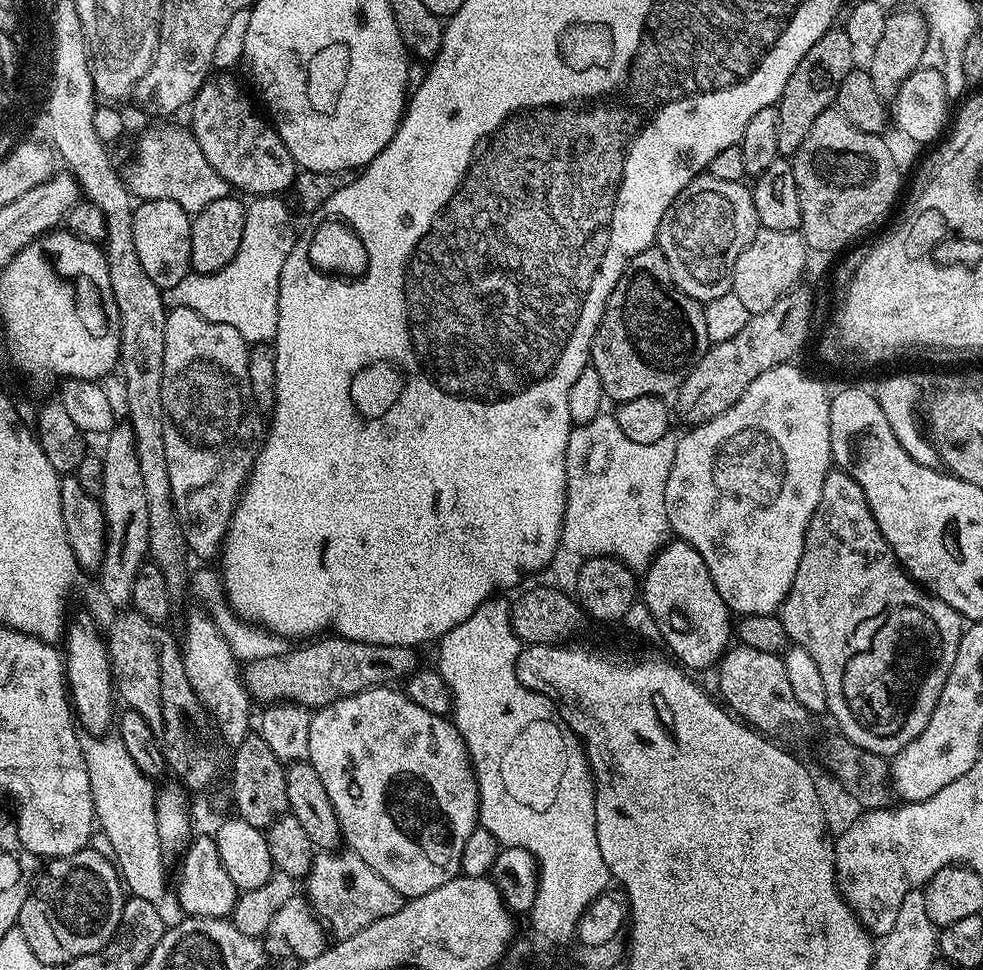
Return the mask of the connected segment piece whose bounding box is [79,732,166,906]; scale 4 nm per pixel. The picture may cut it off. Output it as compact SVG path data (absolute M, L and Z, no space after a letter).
M81 733L79 749L82 750L87 773L90 774L97 825L114 848L113 861L125 889L131 895L161 905L166 894L166 874L162 864L164 850L158 838L158 790L153 786L153 779L138 769L118 734L96 737L92 733Z

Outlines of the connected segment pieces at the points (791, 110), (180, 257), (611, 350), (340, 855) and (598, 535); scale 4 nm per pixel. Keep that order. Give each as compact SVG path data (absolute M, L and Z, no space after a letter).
M843 27L829 28L810 50L806 50L806 58L798 62L794 74L790 74L790 82L786 82L786 90L782 90L778 105L778 150L780 156L791 158L802 146L806 134L810 134L810 126L814 126L818 114L829 111L836 103L838 86L842 86L842 78L850 74L854 67L854 50L850 46L850 38L846 38Z
M145 200L135 205L132 213L134 243L142 267L161 290L178 286L192 266L190 234L192 216L173 200Z
M659 247L647 248L630 258L592 339L590 367L598 370L605 397L623 402L643 396L667 397L668 392L680 389L710 347L704 307L675 285L666 255Z
M324 850L312 860L311 869L305 877L304 890L313 912L319 916L327 929L337 939L357 933L370 923L394 914L404 905L405 897L398 894L377 871L366 865L350 850L333 852Z
M601 414L589 424L581 424L570 434L568 445L566 446L566 510L564 511L564 528L560 531L560 538L563 547L569 548L572 552L581 552L581 557L589 556L615 556L624 561L633 570L647 569L652 563L653 556L664 547L670 536L668 519L666 518L666 478L670 478L670 466L674 466L674 454L676 453L676 441L678 439L675 431L668 431L658 442L633 442L622 434L622 429L618 427L615 415Z

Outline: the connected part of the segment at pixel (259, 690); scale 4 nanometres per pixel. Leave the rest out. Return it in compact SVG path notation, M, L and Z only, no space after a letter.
M335 634L305 644L308 644L305 648L296 648L293 652L291 649L273 660L254 660L243 665L244 686L257 705L271 706L287 702L300 704L309 710L325 708L368 688L399 685L399 680L400 683L407 681L421 667L416 657L417 649L414 648L367 644L346 640Z

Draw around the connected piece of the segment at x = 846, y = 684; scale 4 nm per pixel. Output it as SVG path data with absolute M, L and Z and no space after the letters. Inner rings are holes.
M839 470L828 472L826 482L822 482L822 498L808 523L802 562L798 562L798 574L794 574L794 582L786 594L778 615L789 641L795 647L804 648L806 654L814 658L818 670L822 673L822 686L828 703L827 715L836 719L836 724L840 727L837 728L839 735L854 742L854 746L862 746L862 750L870 750L885 758L898 755L903 748L910 746L910 742L914 742L914 738L918 738L918 734L922 734L922 730L926 730L930 714L934 714L938 698L942 698L942 686L946 686L946 678L950 678L950 666L954 666L954 658L958 654L958 646L966 627L966 621L960 613L946 606L946 602L933 596L905 572L904 567L900 565L900 559L896 557L886 538L882 538L882 530L878 530L878 522L866 502L866 494L862 494L862 486L858 486L858 482L850 478L850 474Z

